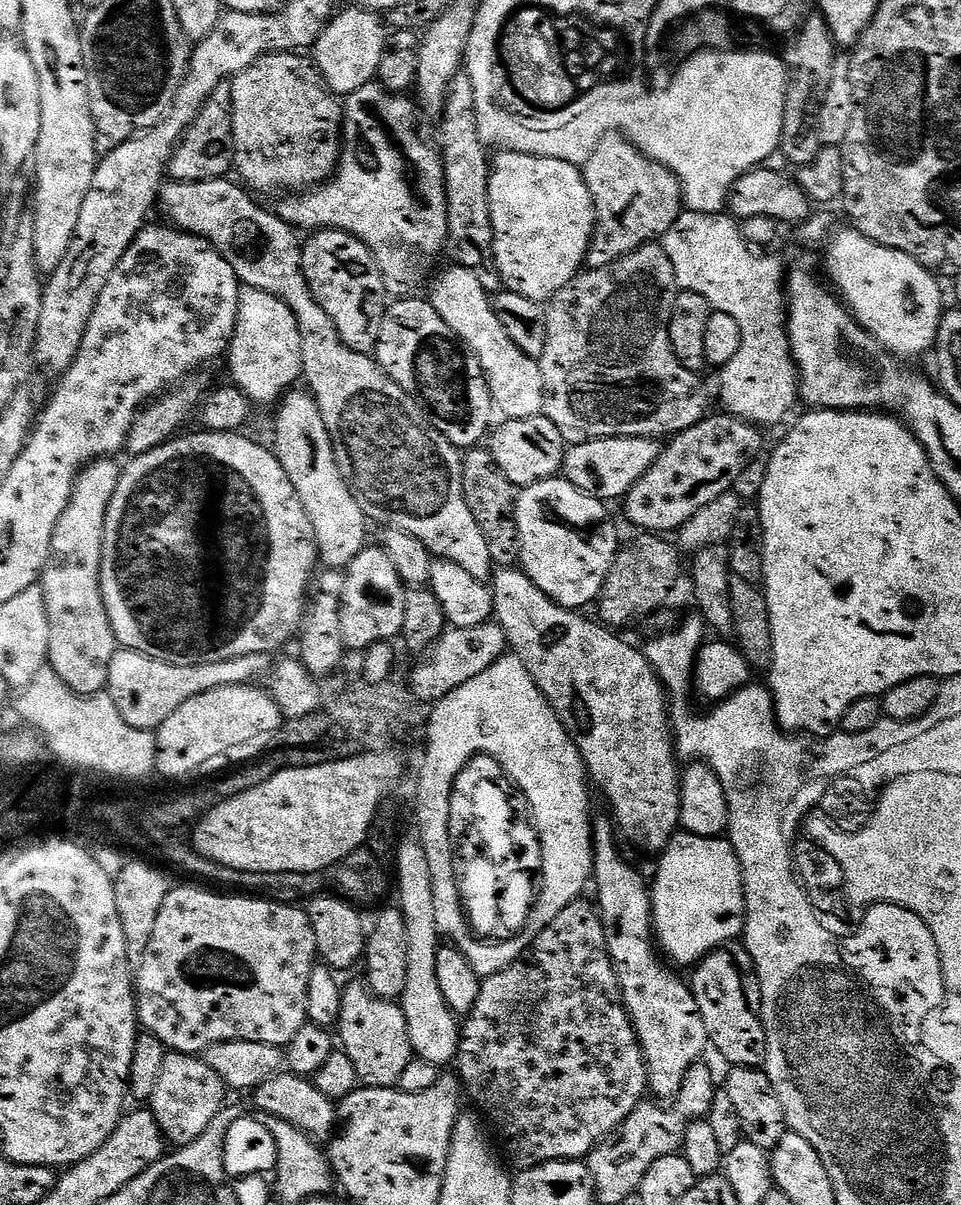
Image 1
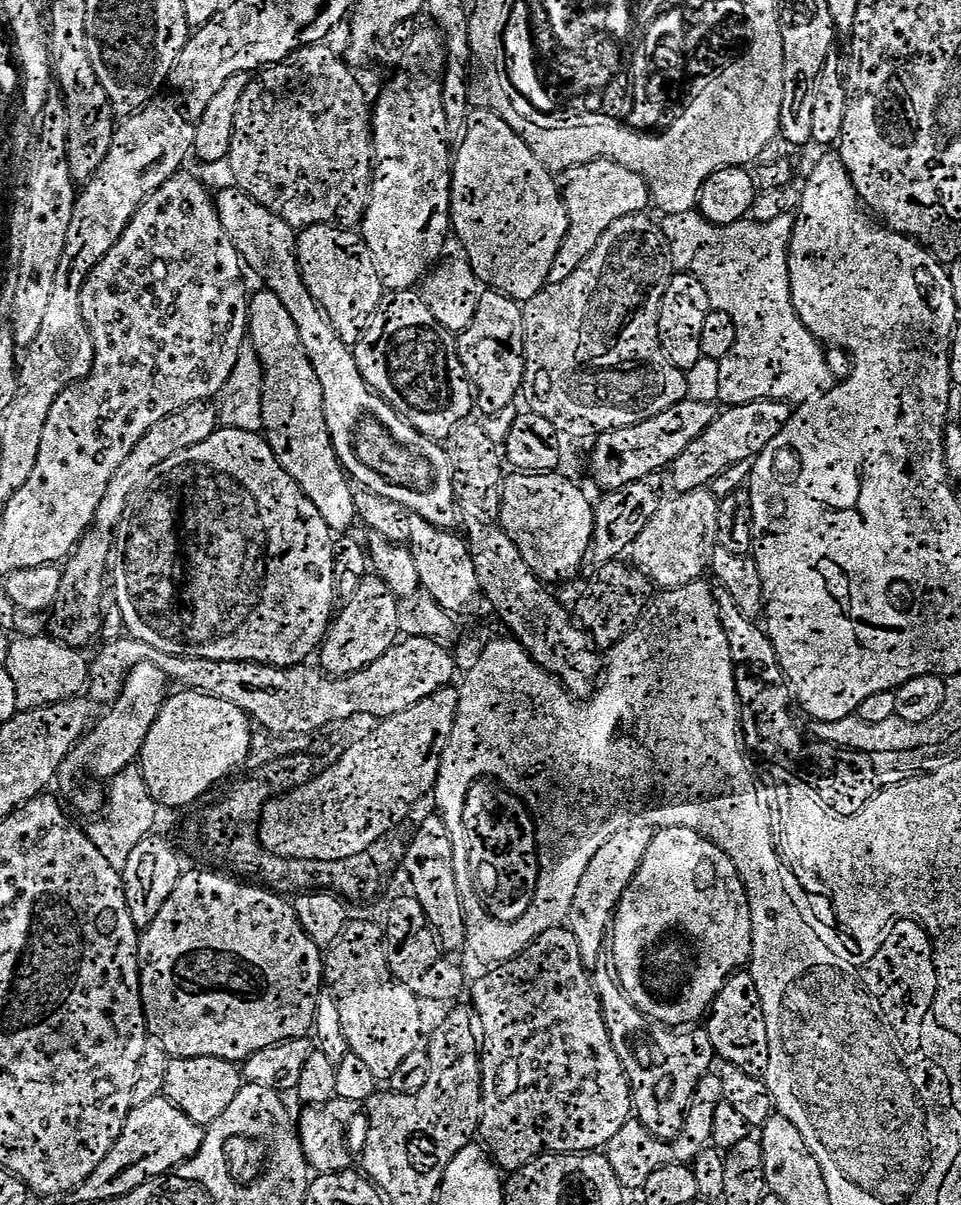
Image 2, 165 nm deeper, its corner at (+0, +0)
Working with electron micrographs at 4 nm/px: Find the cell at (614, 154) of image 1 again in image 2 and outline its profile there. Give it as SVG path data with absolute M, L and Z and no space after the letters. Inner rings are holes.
M611 163L606 170L596 170L590 180L593 184L593 196L584 200L580 194L569 195L568 218L569 232L565 240L565 247L572 249L572 256L576 260L586 259L594 250L596 244L592 236L592 222L603 216L606 220L620 220L632 214L638 214L651 205L651 188L642 175L616 163Z

